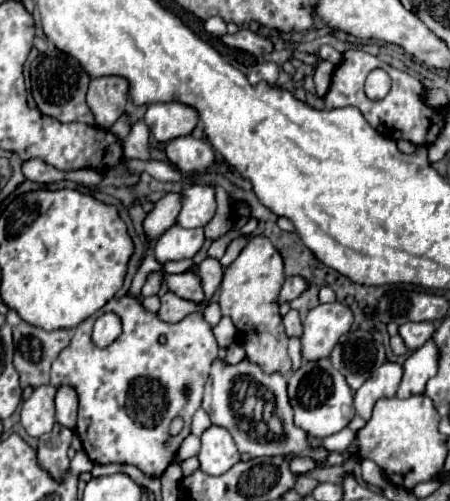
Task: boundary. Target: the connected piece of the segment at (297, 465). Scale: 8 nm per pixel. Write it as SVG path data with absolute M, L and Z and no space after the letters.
M293 459L289 463L289 469L299 475L299 473L307 473L307 471L315 469L315 463L313 463L313 459Z

